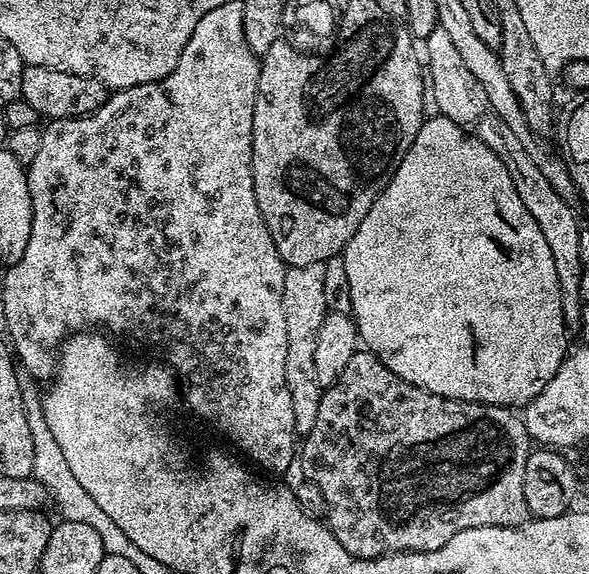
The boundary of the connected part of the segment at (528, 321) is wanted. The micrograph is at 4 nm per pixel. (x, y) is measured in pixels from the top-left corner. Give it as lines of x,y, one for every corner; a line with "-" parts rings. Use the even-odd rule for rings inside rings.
444,116
423,120
420,131
408,147
408,155
400,159
400,167
392,175
392,179
382,188
382,193
374,200
368,215
364,215
364,223
356,227
356,235
341,252
344,268
348,271
348,287
352,295
352,316
358,328
361,344
369,352
374,353
400,379
412,383
429,393
435,393
448,399
475,401
485,405
504,405
507,407
524,407
544,387
548,387
548,379
556,375
562,360
568,356
566,349
566,332
568,326
562,314
562,292
556,275
556,267
552,263
552,251
544,239
536,219
532,219
532,211
524,207
520,195
516,195
516,186
512,183
512,175
508,175
508,167
480,139
465,133
456,123

